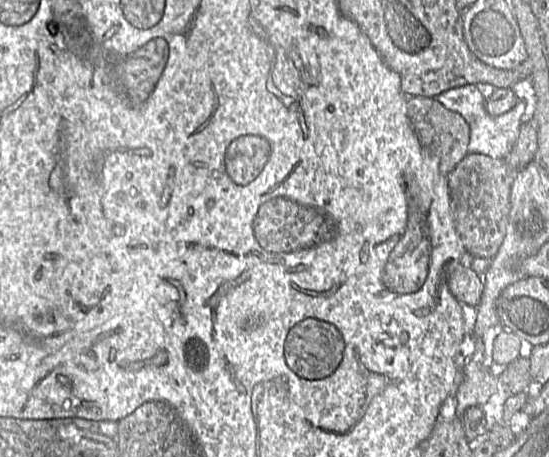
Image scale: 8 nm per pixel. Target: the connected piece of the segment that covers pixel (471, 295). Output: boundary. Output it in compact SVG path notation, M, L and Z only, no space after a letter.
M459 261L446 267L447 285L451 294L461 303L477 307L484 290L483 278Z

